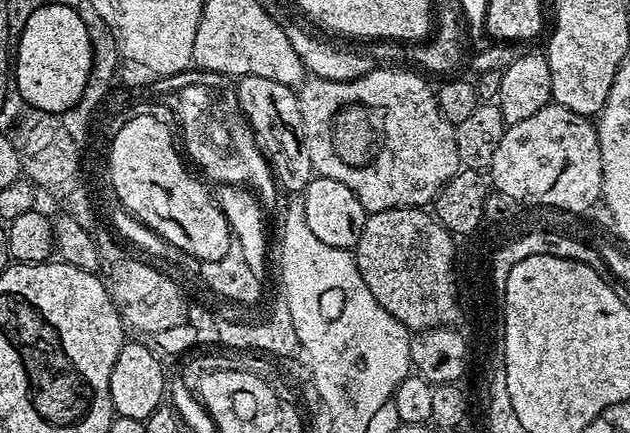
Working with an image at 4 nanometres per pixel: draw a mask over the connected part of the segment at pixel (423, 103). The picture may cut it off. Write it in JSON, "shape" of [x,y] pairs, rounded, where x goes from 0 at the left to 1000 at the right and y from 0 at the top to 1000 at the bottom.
{"shape":[[[598,157],[575,180],[549,185],[548,189],[490,178],[475,201],[470,229],[473,231],[473,249],[479,259],[479,314],[483,316],[486,351],[495,372],[497,395],[506,409],[537,416],[537,425],[549,425],[549,434],[556,434],[556,443],[562,443],[562,453],[568,453],[575,480],[583,485],[586,494],[598,494],[608,485],[638,480],[640,476],[678,478],[681,471],[690,469],[692,455],[698,448],[698,436],[733,390],[727,360],[727,333],[724,330],[724,293],[702,268],[702,259],[692,238],[687,201],[679,201],[665,176],[668,178],[654,157]]]}

